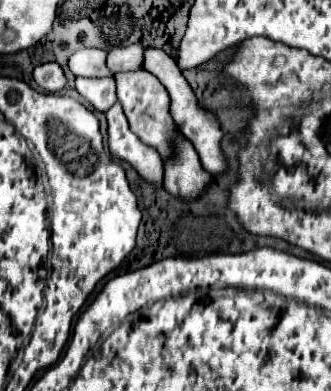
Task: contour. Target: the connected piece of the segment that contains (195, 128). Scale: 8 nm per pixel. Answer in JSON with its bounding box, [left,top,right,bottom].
[145,48,227,176]

